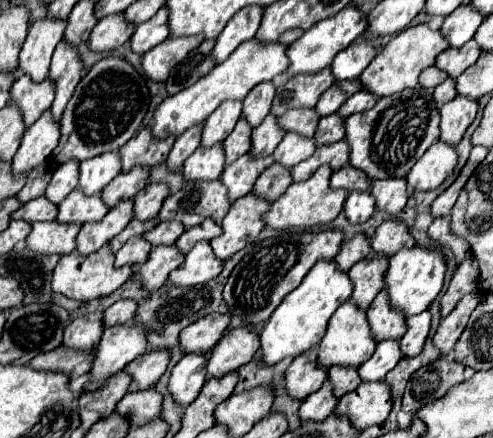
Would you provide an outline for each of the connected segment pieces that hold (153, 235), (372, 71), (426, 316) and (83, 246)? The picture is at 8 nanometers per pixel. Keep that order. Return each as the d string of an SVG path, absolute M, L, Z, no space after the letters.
M170 220L170 222L160 222L154 230L146 232L144 238L152 244L152 246L160 246L160 244L174 244L182 234L184 234L184 224L178 220Z
M422 22L418 26L410 26L396 34L368 64L368 68L362 72L360 80L364 84L364 90L370 90L378 96L390 96L396 92L402 92L406 88L414 88L418 84L418 76L424 68L432 66L436 56L448 48L448 42L444 36L440 36L440 30L432 30L428 22Z
M424 310L416 316L408 316L408 330L402 336L402 354L404 356L418 356L422 352L422 346L430 334L430 312Z
M132 200L118 202L102 220L82 226L78 234L76 252L92 254L100 250L102 244L110 242L116 234L120 234L122 228L126 228L132 218L134 218L134 202Z

